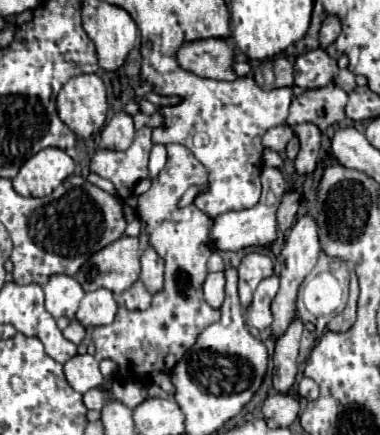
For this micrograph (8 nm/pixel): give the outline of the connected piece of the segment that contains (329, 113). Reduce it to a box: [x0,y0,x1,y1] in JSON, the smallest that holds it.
[286,83,348,131]

